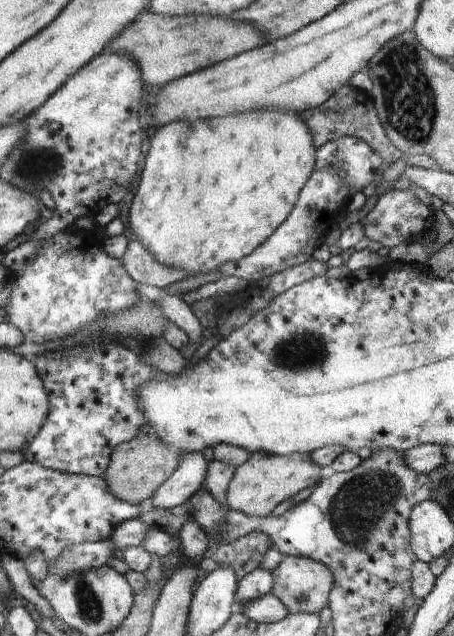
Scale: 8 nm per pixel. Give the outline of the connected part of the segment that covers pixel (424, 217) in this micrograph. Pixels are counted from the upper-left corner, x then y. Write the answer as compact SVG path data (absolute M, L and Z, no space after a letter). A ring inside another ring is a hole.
M390 189L379 197L374 208L368 212L365 218L366 222L363 226L365 236L370 240L380 242L382 246L392 248L401 242L412 240L424 228L431 226L430 220L434 222L434 211L414 195L414 190Z

